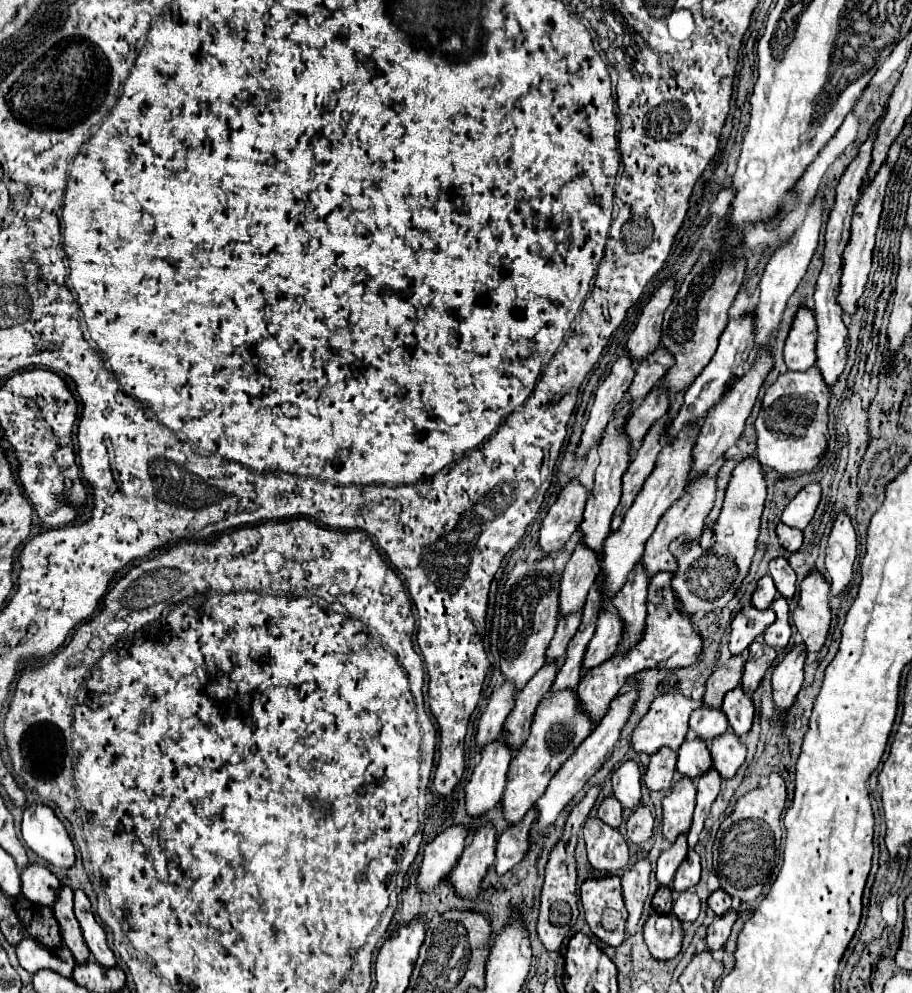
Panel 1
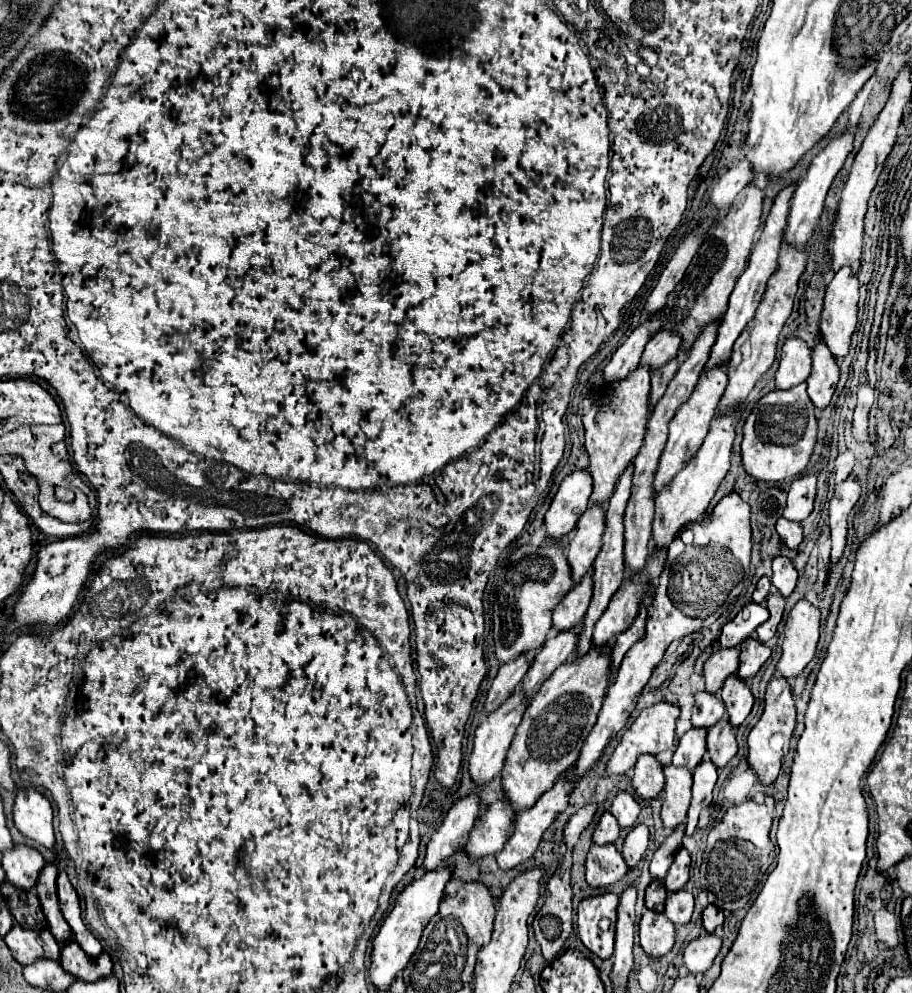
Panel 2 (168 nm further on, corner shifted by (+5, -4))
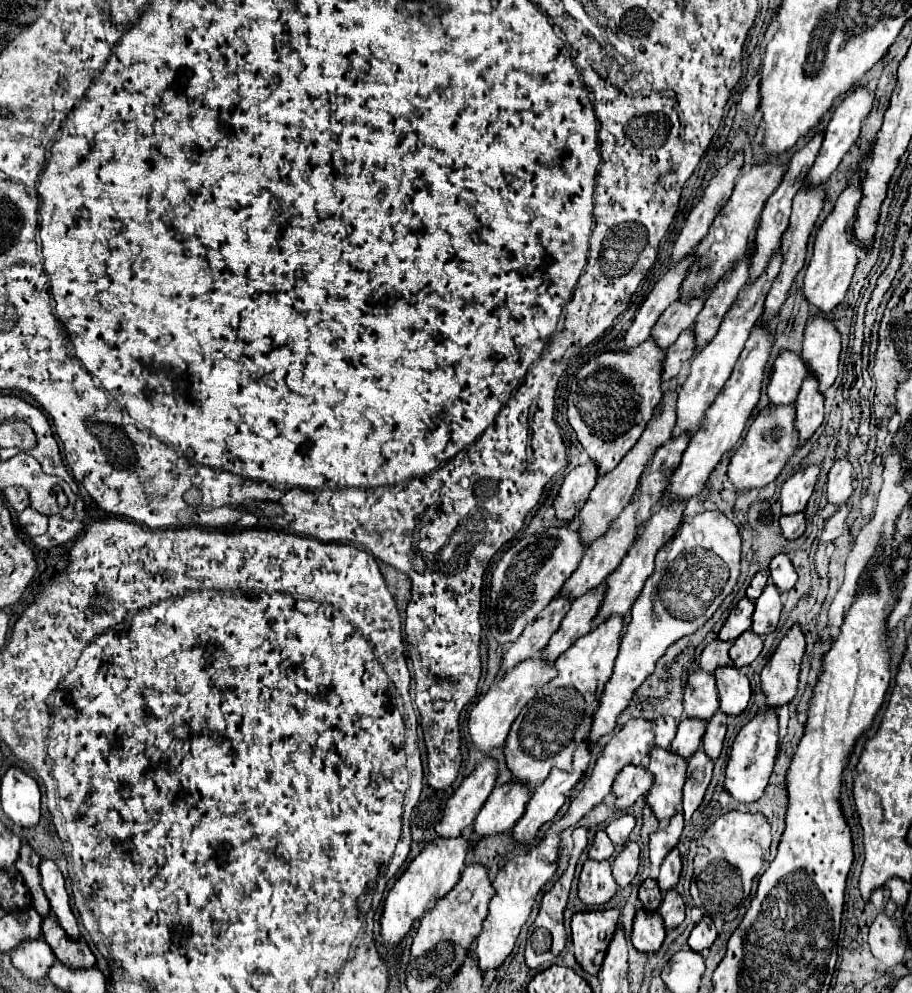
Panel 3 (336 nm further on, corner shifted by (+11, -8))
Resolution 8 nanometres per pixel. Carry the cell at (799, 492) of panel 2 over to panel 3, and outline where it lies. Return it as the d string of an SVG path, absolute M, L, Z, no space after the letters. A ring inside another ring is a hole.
M811 465L803 471L797 471L795 475L791 475L783 483L779 499L781 499L781 507L783 507L785 515L805 511L807 501L809 501L809 497L813 493L813 487L817 483L819 471L821 471L821 465Z

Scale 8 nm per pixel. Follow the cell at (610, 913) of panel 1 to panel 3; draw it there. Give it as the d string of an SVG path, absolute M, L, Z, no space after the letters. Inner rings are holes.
M585 911L575 913L571 919L571 939L575 947L575 961L589 975L597 975L605 957L605 951L613 939L619 923L619 911Z

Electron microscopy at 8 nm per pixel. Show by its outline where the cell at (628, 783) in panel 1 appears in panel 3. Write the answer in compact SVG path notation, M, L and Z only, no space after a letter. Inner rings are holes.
M623 813L621 817L613 819L607 827L605 827L605 833L609 835L609 839L613 841L613 845L625 845L627 839L629 839L629 833L633 831L635 827L635 817L629 815L629 813Z

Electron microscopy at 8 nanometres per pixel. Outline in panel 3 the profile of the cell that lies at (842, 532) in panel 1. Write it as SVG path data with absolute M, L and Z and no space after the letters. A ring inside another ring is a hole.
M841 457L835 461L835 465L829 469L829 481L827 481L827 499L835 505L845 505L847 499L853 493L853 465L847 457Z

